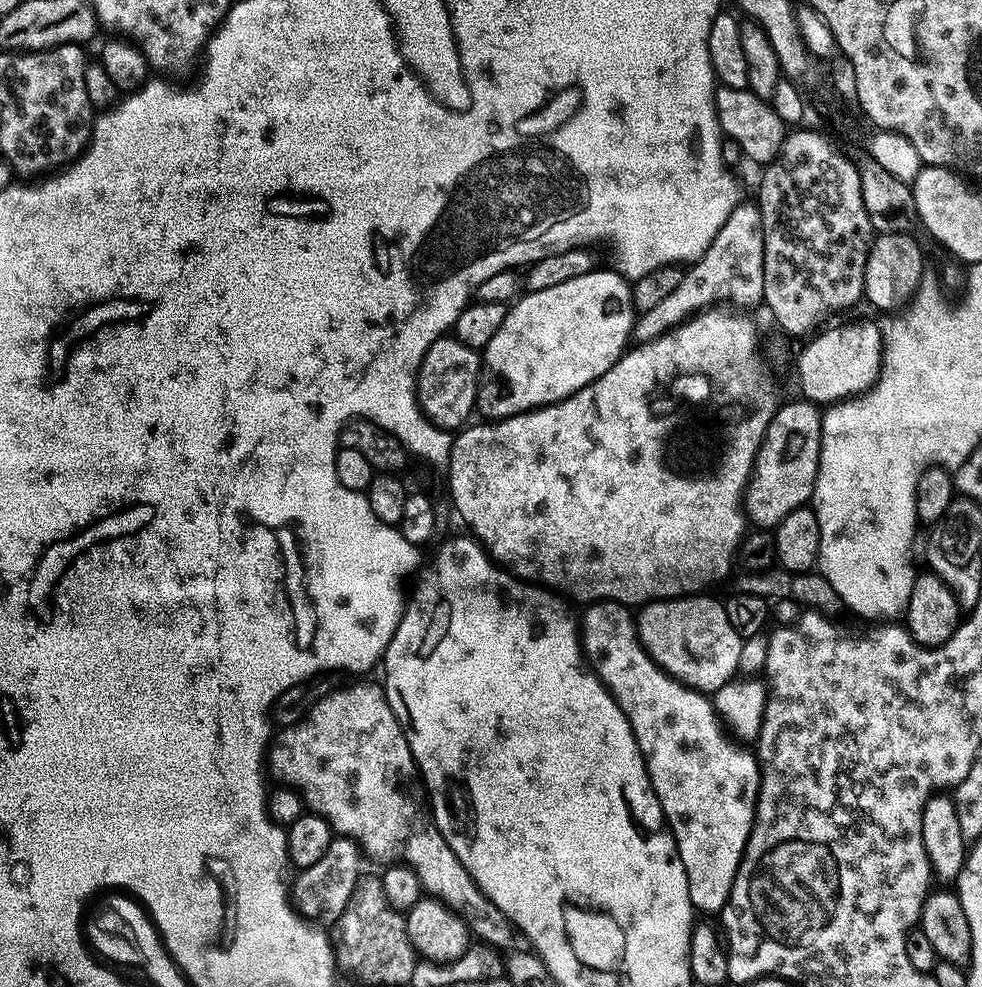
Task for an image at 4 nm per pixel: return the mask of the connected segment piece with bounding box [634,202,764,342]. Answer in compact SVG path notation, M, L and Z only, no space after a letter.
M741 202L734 206L734 210L730 210L730 218L726 218L726 222L722 226L722 230L718 230L714 242L710 242L710 246L700 255L699 260L695 261L685 271L678 290L674 290L674 294L669 294L659 306L654 306L654 310L646 310L639 313L634 329L635 339L640 342L652 340L715 302L731 302L736 306L756 303L759 305L764 298L763 290L764 227L762 226L762 214L760 213L759 203L752 202L752 204L747 204L747 202Z

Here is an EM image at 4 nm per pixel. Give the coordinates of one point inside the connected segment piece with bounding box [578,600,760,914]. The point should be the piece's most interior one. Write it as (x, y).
(708, 786)

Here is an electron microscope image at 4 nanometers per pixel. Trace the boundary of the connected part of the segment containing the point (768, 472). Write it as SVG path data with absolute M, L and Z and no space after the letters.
M805 398L781 403L764 435L764 442L756 455L752 479L744 496L747 517L757 529L772 530L794 510L805 507L816 489L820 447L822 446L821 409Z

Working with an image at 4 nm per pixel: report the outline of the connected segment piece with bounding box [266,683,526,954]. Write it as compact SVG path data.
M379 683L358 684L322 696L303 720L287 725L281 732L284 733L273 739L266 757L271 775L273 772L280 779L277 781L296 788L311 811L326 817L333 833L355 840L376 860L399 862L414 869L425 893L459 913L477 941L488 944L501 954L525 951L523 933L510 922L510 918L506 918L506 914L502 914L502 910L498 910L498 906L494 906L494 902L490 902L490 898L486 898L486 894L482 894L482 890L478 890L474 878L466 874L466 866L458 862L458 854L446 846L446 838L442 838L426 803L426 789L410 754L406 734L398 718L394 718L394 710L390 710L390 702Z

